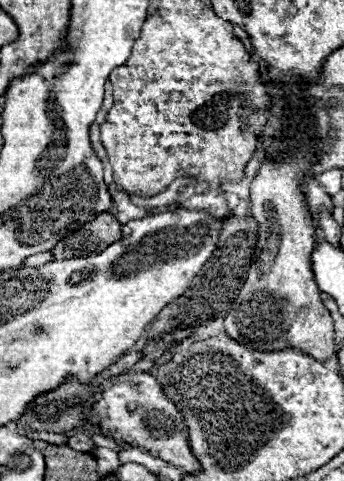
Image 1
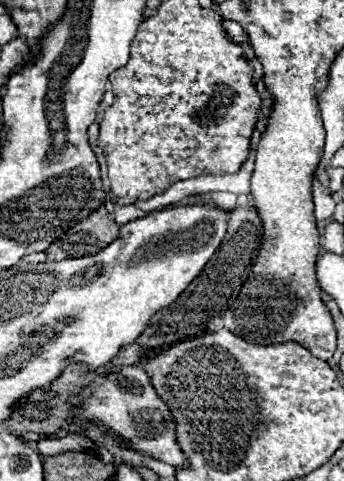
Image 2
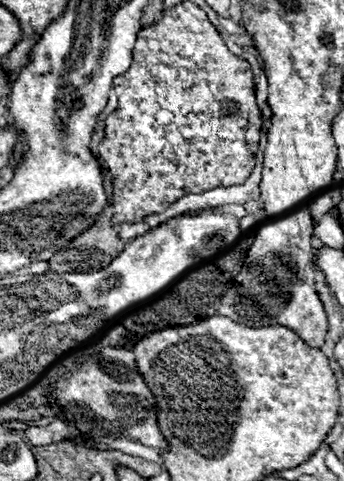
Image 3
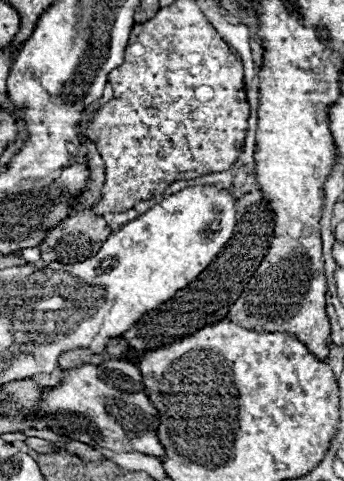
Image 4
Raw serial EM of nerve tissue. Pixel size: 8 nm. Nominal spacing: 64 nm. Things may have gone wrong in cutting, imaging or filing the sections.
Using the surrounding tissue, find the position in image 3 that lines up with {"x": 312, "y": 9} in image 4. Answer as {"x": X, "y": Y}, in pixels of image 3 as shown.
{"x": 319, "y": 20}

